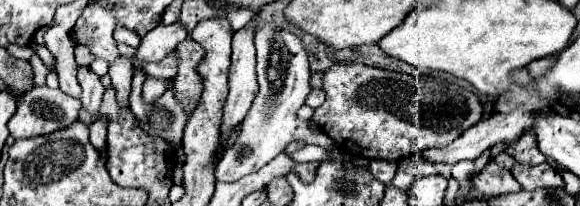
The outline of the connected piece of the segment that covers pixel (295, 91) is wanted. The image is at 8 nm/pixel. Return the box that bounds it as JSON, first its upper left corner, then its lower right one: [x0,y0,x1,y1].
[216,22,335,182]

